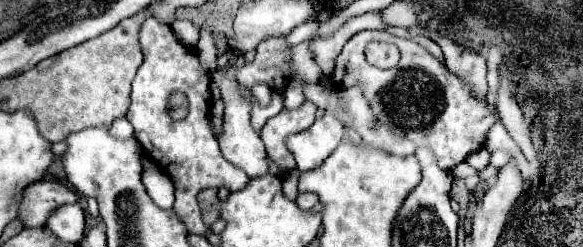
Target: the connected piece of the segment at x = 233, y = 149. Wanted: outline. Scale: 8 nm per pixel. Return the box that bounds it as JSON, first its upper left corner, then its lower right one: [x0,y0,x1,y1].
[212,69,268,177]

